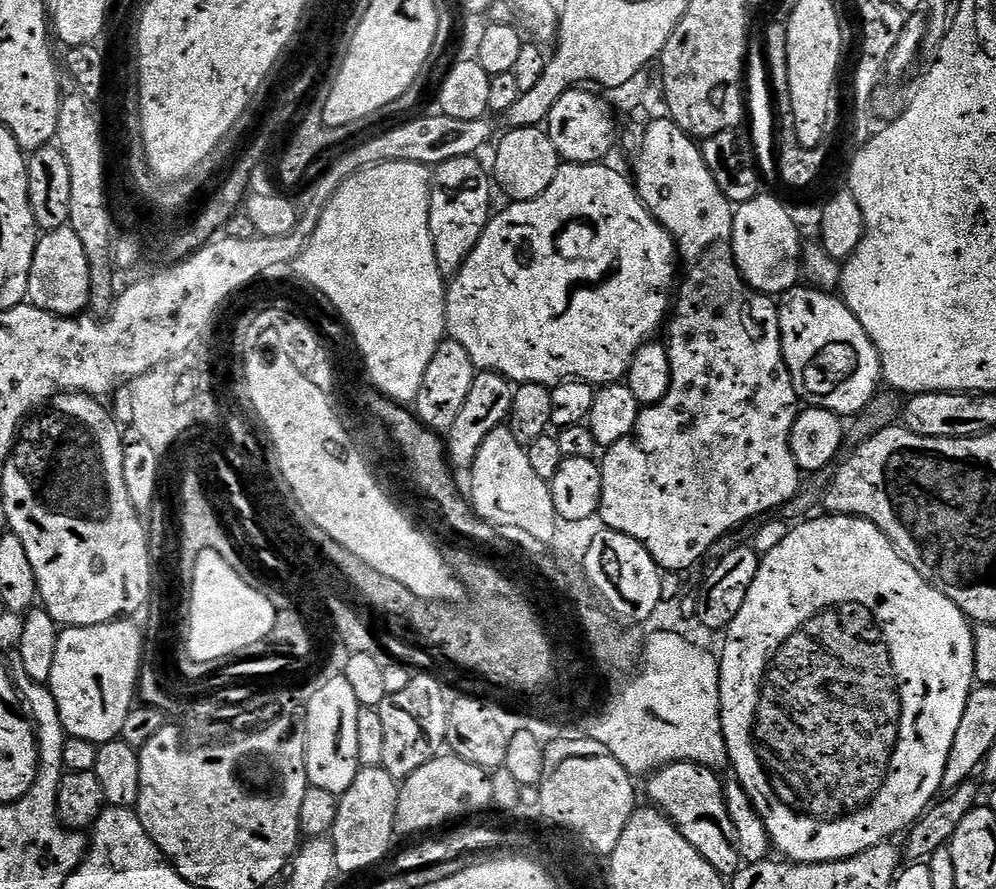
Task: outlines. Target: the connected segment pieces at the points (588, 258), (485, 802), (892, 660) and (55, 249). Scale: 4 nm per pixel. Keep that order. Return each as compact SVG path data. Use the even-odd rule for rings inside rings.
M561 163L554 174L554 182L538 194L538 198L518 200L509 203L495 213L488 221L478 246L470 250L466 262L456 275L451 277L444 294L444 326L447 335L466 349L466 354L475 362L477 369L486 372L500 372L505 378L517 384L546 384L555 386L562 380L585 380L593 386L603 386L623 381L628 375L628 367L639 350L656 331L669 319L674 304L674 289L678 284L678 253L676 244L663 226L650 214L650 210L640 201L633 181L620 172L607 168L607 163L570 164Z
M441 754L426 762L426 766L418 766L418 770L400 784L396 831L401 837L412 836L415 832L436 828L463 812L476 812L492 803L491 779L485 769L466 762L461 756Z
M824 514L820 516L805 519L795 526L789 527L784 532L782 542L774 546L774 550L763 553L760 569L746 594L746 602L742 602L742 610L738 610L738 618L726 630L728 636L724 640L724 653L719 653L720 662L720 721L724 731L724 741L728 747L728 758L730 768L736 771L735 779L738 781L744 793L751 798L752 805L755 806L758 815L764 819L764 829L768 832L768 839L771 847L776 848L785 861L793 864L821 864L822 862L834 862L835 860L845 860L851 856L862 854L874 846L891 841L892 836L907 833L912 825L932 807L934 801L941 795L944 788L944 775L946 774L946 758L950 758L950 746L954 746L954 734L958 730L958 725L962 722L962 710L966 710L966 702L971 694L976 671L974 670L974 658L976 657L976 647L974 646L974 628L963 610L946 594L942 594L935 588L928 577L922 575L905 558L897 548L886 538L886 534L876 524L871 524L869 520L863 520L860 516L838 516L835 514Z
M70 227L44 232L37 239L30 266L27 303L53 312L56 316L78 316L89 307L90 294L91 278L87 256L77 234Z

